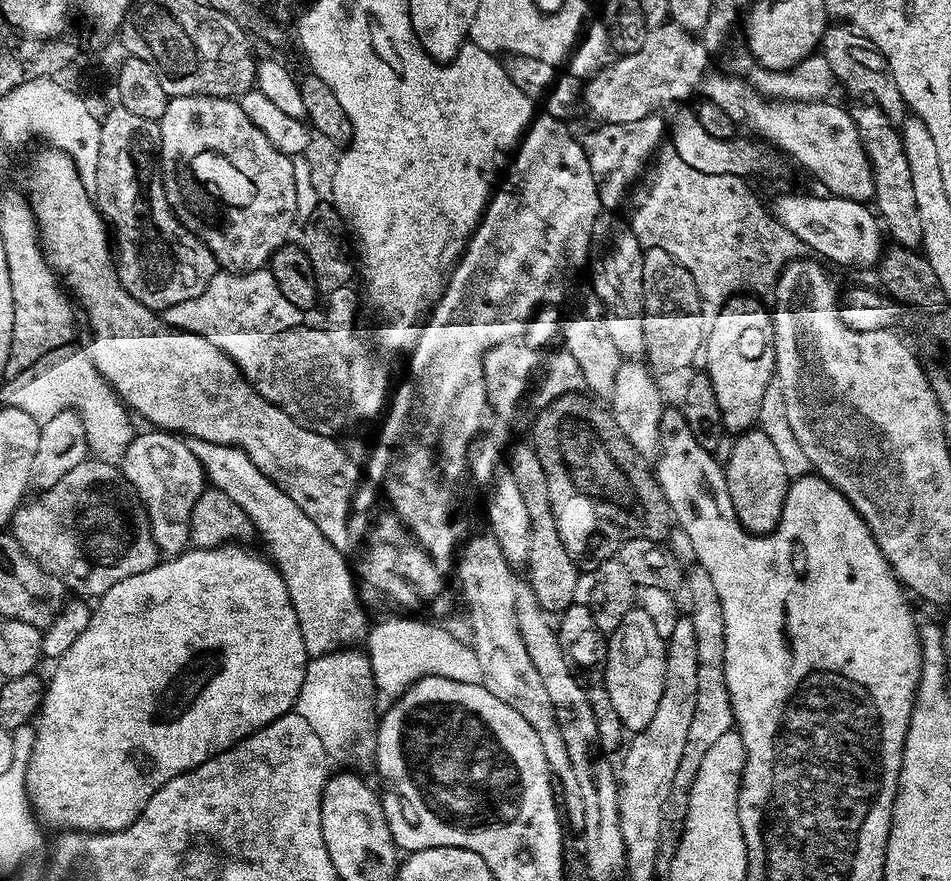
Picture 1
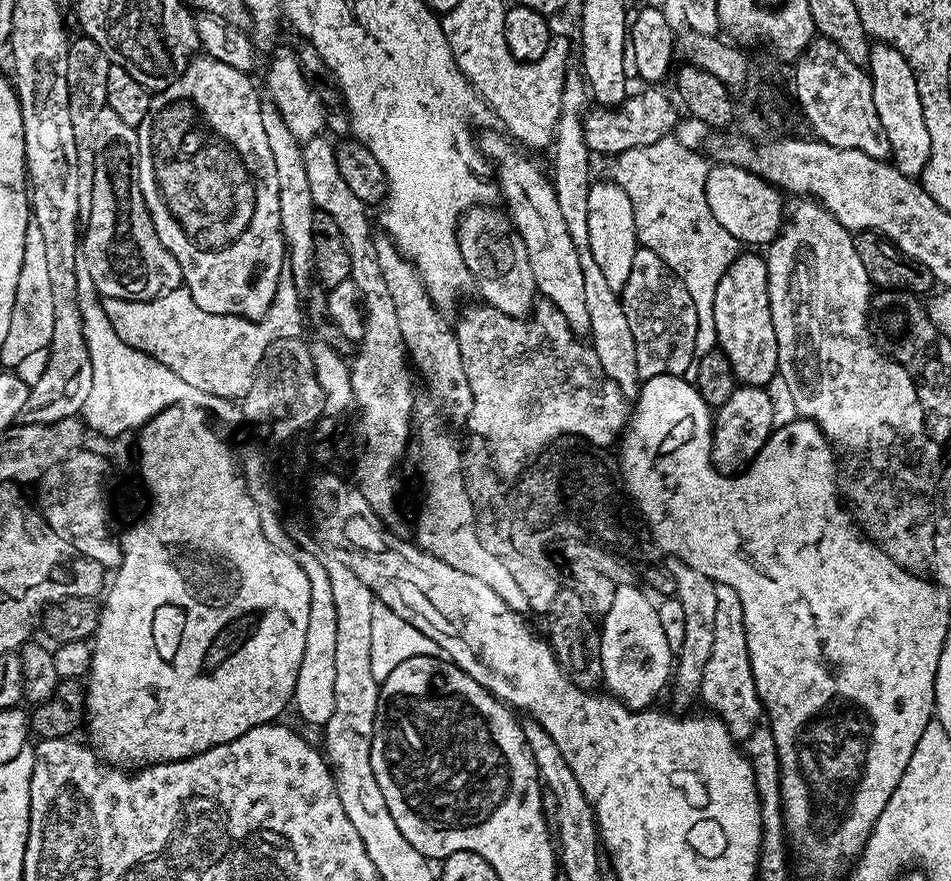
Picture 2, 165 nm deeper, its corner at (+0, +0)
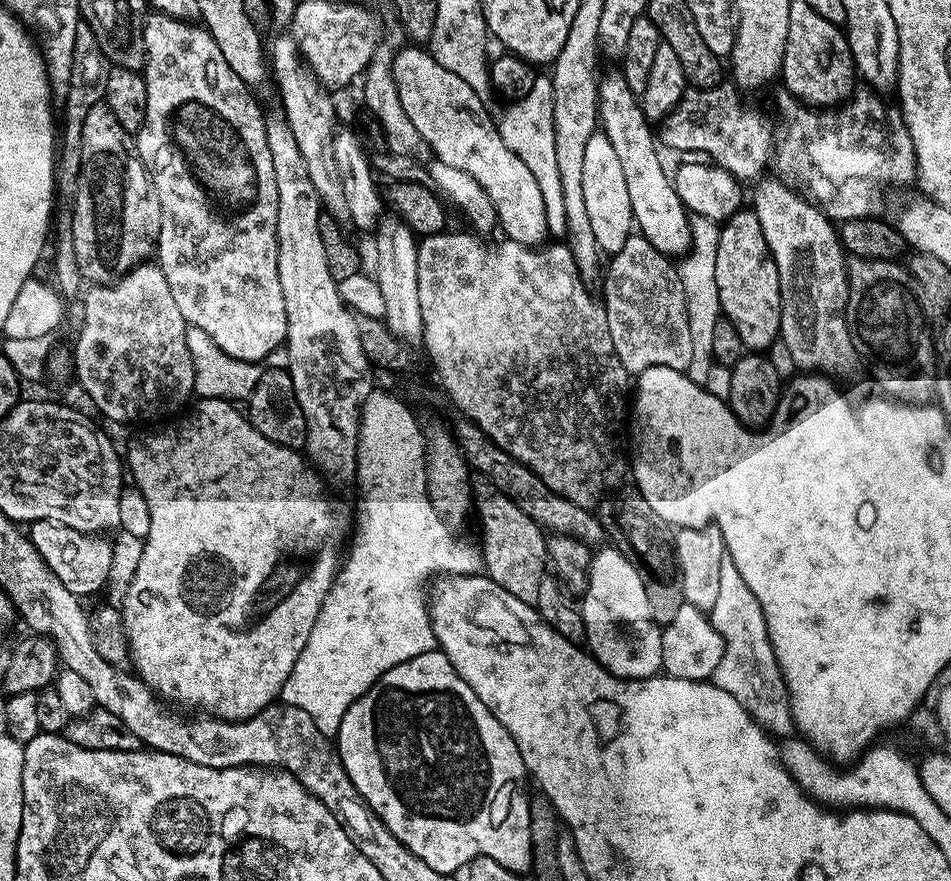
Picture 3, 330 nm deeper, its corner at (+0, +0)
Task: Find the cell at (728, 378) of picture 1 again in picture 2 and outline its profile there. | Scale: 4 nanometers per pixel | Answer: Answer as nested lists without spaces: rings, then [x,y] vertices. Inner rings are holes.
[[[748,250],[736,257],[722,274],[718,290],[714,290],[714,330],[719,351],[730,362],[732,373],[741,385],[767,386],[777,375],[778,338],[774,338],[774,322],[768,297],[768,261]]]

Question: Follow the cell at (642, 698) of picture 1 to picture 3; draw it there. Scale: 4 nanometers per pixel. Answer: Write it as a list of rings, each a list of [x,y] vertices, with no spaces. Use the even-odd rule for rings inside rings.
[[[605,546],[591,557],[588,587],[582,597],[582,615],[587,651],[611,676],[641,680],[661,671],[662,628],[650,618],[649,596],[634,566],[614,547]]]

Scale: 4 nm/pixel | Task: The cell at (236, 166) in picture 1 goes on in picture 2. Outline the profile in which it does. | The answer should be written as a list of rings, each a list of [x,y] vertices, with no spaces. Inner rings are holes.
[[[206,54],[193,58],[184,65],[173,84],[159,89],[152,97],[150,113],[154,114],[154,120],[156,116],[156,145],[148,149],[147,127],[137,128],[136,133],[140,147],[140,189],[144,195],[150,218],[154,222],[156,239],[160,240],[162,246],[166,246],[166,250],[170,250],[170,254],[174,254],[174,258],[180,263],[180,278],[183,287],[187,288],[194,302],[198,302],[202,310],[206,310],[206,314],[241,316],[243,320],[259,322],[268,315],[272,300],[276,296],[276,287],[286,268],[286,249],[282,234],[282,214],[278,204],[278,170],[274,170],[274,154],[270,154],[270,142],[266,142],[266,130],[262,130],[262,114],[260,113],[262,96],[256,93],[252,78],[249,73],[234,70],[234,66],[226,66],[226,62],[212,60]],[[200,200],[205,200],[204,212],[208,215],[208,220],[199,220],[196,217],[200,212]]]

